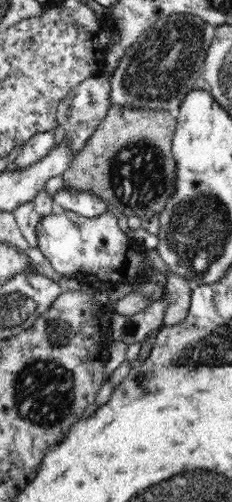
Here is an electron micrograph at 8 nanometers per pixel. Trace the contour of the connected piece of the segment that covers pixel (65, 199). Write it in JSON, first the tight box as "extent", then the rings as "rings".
{"extent":[50,186,110,218],"rings":[[[62,186],[50,196],[52,197],[52,203],[60,205],[64,210],[70,210],[88,218],[104,214],[110,207],[98,195],[71,186],[70,188]]]}

